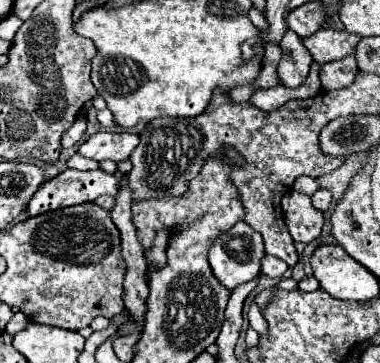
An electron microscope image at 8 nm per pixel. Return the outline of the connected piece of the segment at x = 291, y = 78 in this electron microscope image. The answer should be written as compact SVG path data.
M287 29L287 33L283 35L283 39L281 39L279 45L281 45L283 53L285 53L283 59L281 59L281 63L279 63L279 67L277 67L279 79L281 79L283 87L295 89L309 75L309 67L313 63L311 53L303 47L301 37L297 33L293 33L291 29Z

